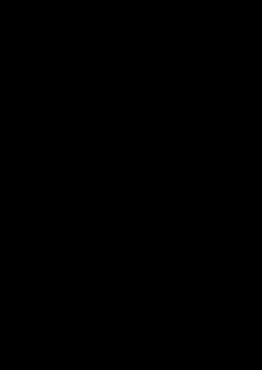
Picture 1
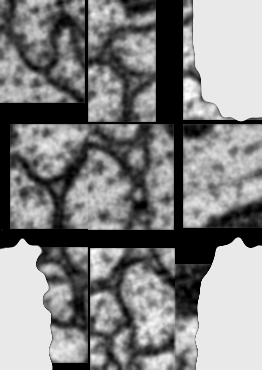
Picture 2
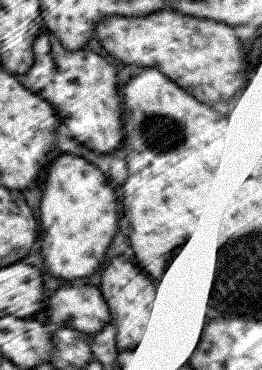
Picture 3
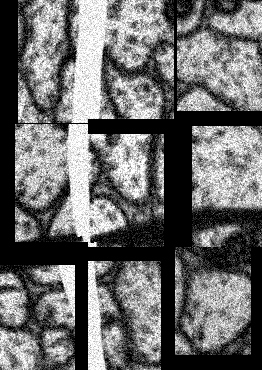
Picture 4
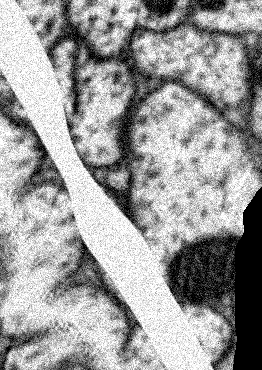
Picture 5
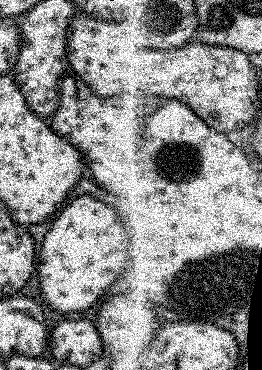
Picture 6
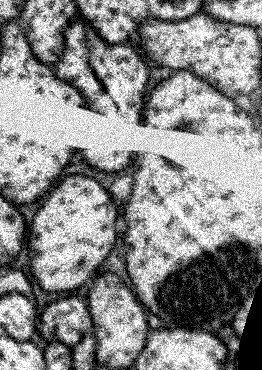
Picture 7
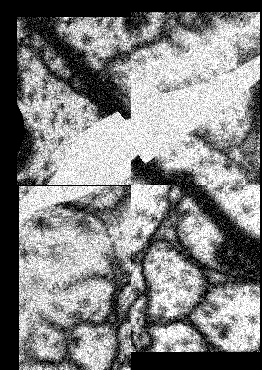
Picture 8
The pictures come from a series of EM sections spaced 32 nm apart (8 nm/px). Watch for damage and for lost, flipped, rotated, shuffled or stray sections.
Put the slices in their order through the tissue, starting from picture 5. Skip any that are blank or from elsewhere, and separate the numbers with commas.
5, 4, 7, 8, 2, 3, 6

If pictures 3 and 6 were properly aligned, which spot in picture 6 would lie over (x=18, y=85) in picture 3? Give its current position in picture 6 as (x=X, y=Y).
(x=44, y=127)

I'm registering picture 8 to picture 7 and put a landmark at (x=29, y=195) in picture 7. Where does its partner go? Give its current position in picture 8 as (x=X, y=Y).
(x=107, y=202)

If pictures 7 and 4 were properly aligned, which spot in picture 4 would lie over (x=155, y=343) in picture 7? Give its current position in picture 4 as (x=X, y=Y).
(x=195, y=290)

